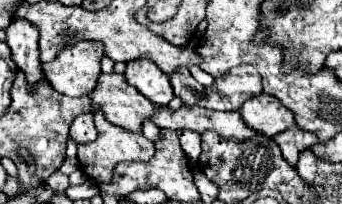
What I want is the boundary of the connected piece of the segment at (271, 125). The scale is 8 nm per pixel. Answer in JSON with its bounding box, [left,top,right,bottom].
[239,93,295,137]

